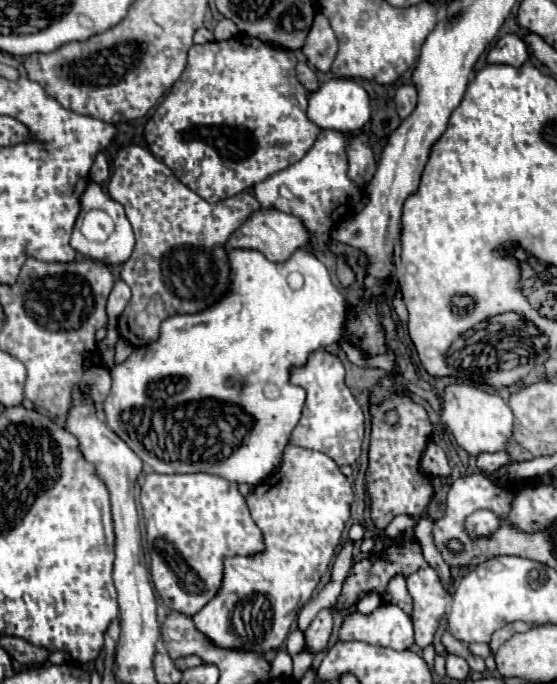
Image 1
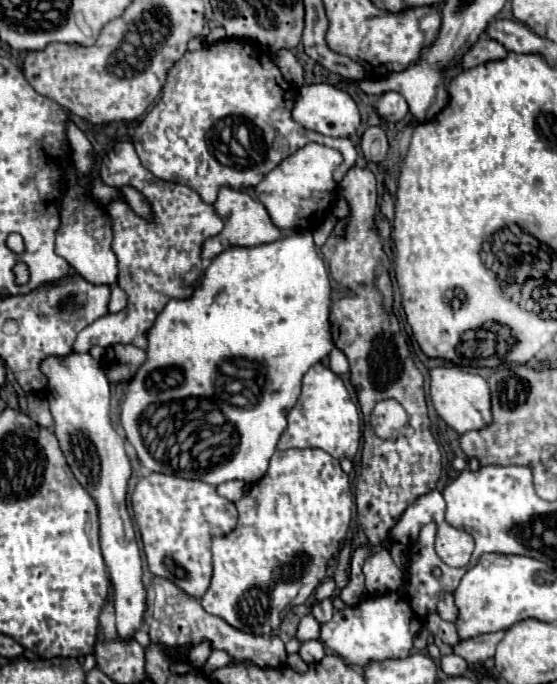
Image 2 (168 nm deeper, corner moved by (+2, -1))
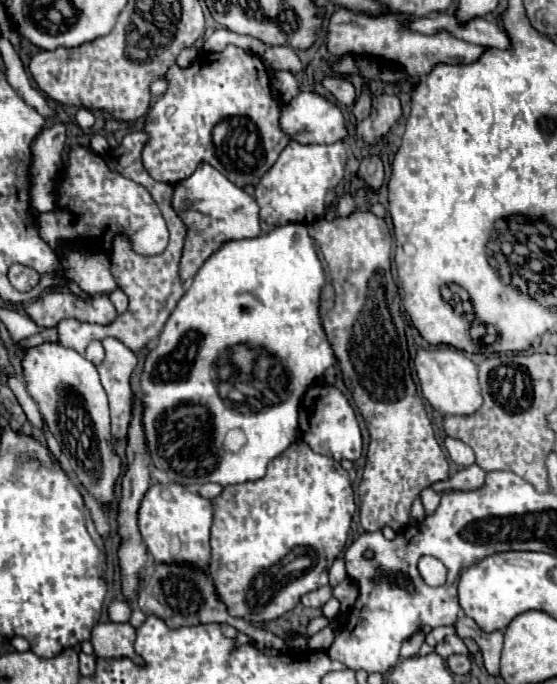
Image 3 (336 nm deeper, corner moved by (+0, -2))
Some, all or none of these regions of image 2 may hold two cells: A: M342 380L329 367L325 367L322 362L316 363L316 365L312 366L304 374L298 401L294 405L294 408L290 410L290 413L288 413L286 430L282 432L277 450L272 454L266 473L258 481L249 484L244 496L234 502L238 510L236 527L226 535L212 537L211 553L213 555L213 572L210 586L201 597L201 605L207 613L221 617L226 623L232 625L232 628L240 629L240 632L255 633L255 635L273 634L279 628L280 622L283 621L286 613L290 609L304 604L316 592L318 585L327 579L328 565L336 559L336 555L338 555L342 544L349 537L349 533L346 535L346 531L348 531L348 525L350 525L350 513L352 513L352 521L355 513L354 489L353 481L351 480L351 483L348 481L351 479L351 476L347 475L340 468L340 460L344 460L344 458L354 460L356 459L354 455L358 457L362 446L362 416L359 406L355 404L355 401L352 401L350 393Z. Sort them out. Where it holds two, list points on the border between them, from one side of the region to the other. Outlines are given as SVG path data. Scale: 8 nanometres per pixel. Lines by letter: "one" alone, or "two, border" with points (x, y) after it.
A: two, border (277, 450), (290, 447), (317, 447), (339, 460)

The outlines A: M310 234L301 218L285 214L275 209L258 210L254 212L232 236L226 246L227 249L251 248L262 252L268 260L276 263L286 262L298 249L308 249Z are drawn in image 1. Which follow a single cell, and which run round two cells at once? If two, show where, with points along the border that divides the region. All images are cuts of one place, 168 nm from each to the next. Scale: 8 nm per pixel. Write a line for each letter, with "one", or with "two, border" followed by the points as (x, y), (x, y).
A: one

